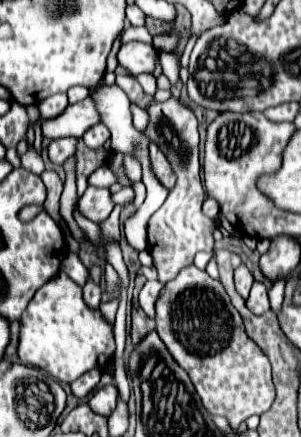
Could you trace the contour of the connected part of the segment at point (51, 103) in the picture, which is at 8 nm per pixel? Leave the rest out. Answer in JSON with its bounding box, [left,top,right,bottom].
[39,96,67,120]

